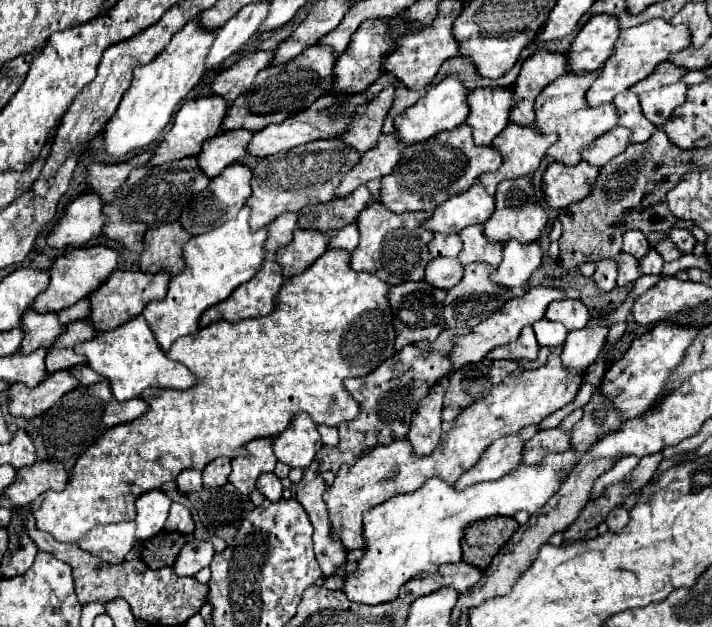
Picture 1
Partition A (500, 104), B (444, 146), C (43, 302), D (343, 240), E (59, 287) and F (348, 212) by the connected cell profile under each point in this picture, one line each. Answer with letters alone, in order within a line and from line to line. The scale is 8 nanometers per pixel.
A
B
C E
D
F

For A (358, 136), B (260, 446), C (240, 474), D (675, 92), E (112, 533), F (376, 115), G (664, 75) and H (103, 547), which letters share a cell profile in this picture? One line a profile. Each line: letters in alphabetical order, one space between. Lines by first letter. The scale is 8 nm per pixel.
A F
B C
D
E H
G

